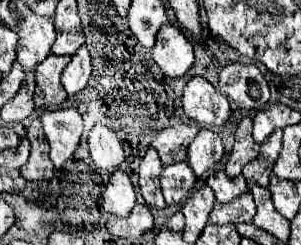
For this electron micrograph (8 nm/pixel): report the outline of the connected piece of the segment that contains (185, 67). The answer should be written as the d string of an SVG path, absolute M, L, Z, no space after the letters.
M175 25L161 27L153 47L153 59L169 77L183 77L193 67L193 45Z

